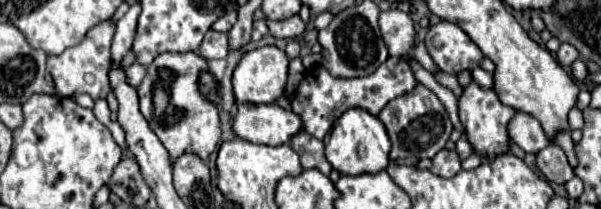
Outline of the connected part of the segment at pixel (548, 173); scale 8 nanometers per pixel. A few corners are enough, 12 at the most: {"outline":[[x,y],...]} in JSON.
{"outline":[[560,146],[538,152],[540,172],[556,184],[574,176]]}

